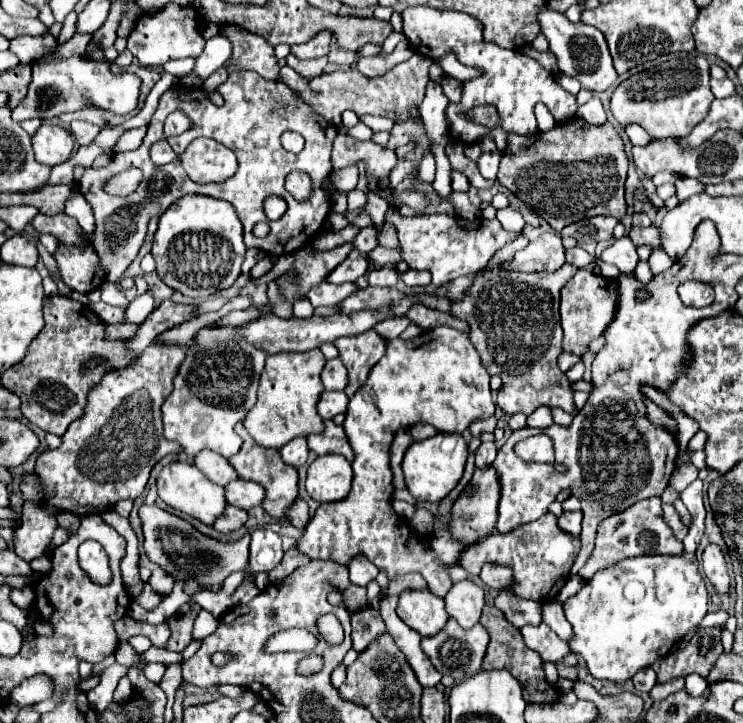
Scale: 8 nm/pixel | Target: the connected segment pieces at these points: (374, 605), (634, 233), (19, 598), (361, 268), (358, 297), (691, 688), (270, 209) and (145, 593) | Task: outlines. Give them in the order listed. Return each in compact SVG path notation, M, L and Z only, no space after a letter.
M375 581L367 585L367 599L369 599L371 609L375 609L375 611L379 611L379 601L381 601L379 593L381 593L381 589L379 589L379 585Z
M651 225L651 227L633 227L631 233L629 233L629 237L631 237L631 241L633 241L635 247L639 247L639 245L649 245L651 249L663 247L659 227L655 227L655 225Z
M25 587L25 589L13 589L13 591L11 591L11 601L13 601L15 605L19 605L19 607L29 609L31 603L33 603L33 599L35 599L35 591L33 591L31 587Z
M355 249L351 251L351 255L339 263L329 275L327 275L327 283L355 283L361 275L365 275L369 269L369 261Z
M365 287L365 289L351 293L351 297L347 297L341 305L337 305L337 309L341 313L351 313L351 311L359 311L359 309L377 309L385 303L389 305L393 301L399 301L401 297L403 297L403 293L397 291L397 289Z
M691 673L691 675L687 675L685 677L685 693L687 695L701 695L703 691L707 689L707 681L701 677L701 675L697 675L697 673Z
M267 197L267 201L263 203L263 209L269 219L279 219L287 211L287 203L281 197Z
M145 585L143 587L143 591L137 595L137 599L135 599L143 609L147 609L147 611L151 611L151 609L155 609L155 607L159 607L159 603L163 601L163 597L157 593L157 591L153 591L151 589L151 585Z

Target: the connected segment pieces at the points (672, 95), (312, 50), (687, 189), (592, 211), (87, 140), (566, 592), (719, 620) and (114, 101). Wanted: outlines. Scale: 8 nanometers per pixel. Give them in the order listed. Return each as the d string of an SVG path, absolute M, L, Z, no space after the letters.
M687 55L669 59L619 83L611 97L611 113L621 127L637 123L655 139L683 137L705 119L711 101L713 93L709 87L707 59L703 55Z
M321 31L315 35L315 39L303 43L303 45L295 45L295 47L291 47L291 51L295 55L299 55L299 59L327 57L331 51L331 43L333 43L333 35L329 31Z
M687 177L677 179L675 185L677 185L677 197L679 197L679 201L685 201L685 199L689 199L689 197L695 195L695 193L703 193L703 191L705 191L705 185L703 185L703 183L691 181L691 179L687 179Z
M585 119L561 123L535 137L511 139L499 165L499 183L517 199L537 211L557 233L581 219L595 215L625 215L623 185L627 177L627 155L623 141L611 123L589 125Z
M73 121L71 131L80 146L87 146L94 141L101 129L97 125L91 125L91 123L85 123L85 121Z
M571 575L569 581L563 585L563 589L559 591L557 601L559 601L559 603L565 603L565 601L567 601L571 595L575 595L583 585L585 585L585 583L583 583L583 579L581 579L579 575Z
M717 609L717 611L711 611L711 613L707 613L705 615L705 619L699 623L699 627L697 629L701 629L701 627L723 627L723 623L727 621L727 611L723 611L723 609Z
M51 53L37 59L33 67L33 79L29 85L29 93L23 99L23 103L13 111L13 121L25 121L25 119L53 119L61 113L79 111L85 107L97 107L111 111L115 115L127 115L137 107L139 97L139 77L131 73L113 75L109 71L109 64L105 61L93 61L87 59L87 55L69 57L63 61L51 61Z

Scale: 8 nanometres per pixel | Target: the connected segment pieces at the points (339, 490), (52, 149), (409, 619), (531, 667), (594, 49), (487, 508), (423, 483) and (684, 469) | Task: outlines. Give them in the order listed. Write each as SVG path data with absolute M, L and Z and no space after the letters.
M339 455L317 457L307 469L307 493L317 503L335 503L351 491L351 463Z
M43 123L33 135L35 159L43 165L55 167L69 159L73 151L73 137L67 129L51 123Z
M403 591L397 613L423 637L439 633L449 619L443 599L435 597L431 591Z
M485 605L483 615L481 615L481 625L491 635L491 643L489 643L487 655L483 659L483 669L485 671L507 669L525 687L525 701L527 703L557 703L559 689L555 689L547 683L545 673L543 673L543 661L539 657L539 653L535 653L533 649L527 649L527 645L521 637L521 631L515 629L509 621L505 621L503 613L499 609L495 609L495 605Z
M543 7L539 11L541 33L549 41L549 51L557 57L557 65L561 73L579 79L581 87L593 92L603 92L617 81L617 71L611 63L611 55L607 49L607 41L599 29L589 27L585 23L571 23L563 13L553 11L551 7Z
M493 467L475 469L471 483L465 487L465 491L459 495L459 499L453 505L453 517L449 523L453 535L461 541L467 541L467 543L473 543L477 539L487 537L495 529L495 523L497 523L499 497L501 497L501 487L499 487L495 469Z
M437 433L431 439L425 441L415 441L405 457L403 457L403 473L405 473L405 483L409 493L417 501L431 501L439 503L449 495L449 491L459 483L465 471L465 461L467 461L467 443L463 435L459 433Z
M691 463L677 465L677 467L675 467L675 473L671 475L671 485L681 493L683 487L687 487L689 483L693 483L695 477L697 477L697 473L695 473L695 465L691 465Z

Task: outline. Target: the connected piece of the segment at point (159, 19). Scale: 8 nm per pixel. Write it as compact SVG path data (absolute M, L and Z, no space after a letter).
M169 3L159 15L143 15L133 33L127 37L127 49L133 53L133 57L139 59L143 67L155 67L163 65L171 59L185 59L185 57L197 57L205 47L205 39L199 35L199 17L197 11L191 11L187 15L185 7L179 7L175 3Z

